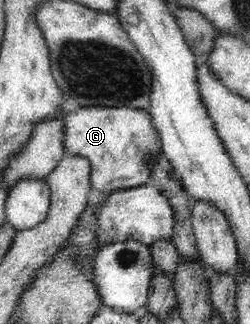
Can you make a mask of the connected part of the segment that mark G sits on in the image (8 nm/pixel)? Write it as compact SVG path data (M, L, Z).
M79 107L75 111L65 114L62 121L62 151L67 157L81 157L89 162L91 189L111 193L140 187L150 182L151 169L157 161L157 155L162 153L162 143L155 126L153 126L148 108Z

